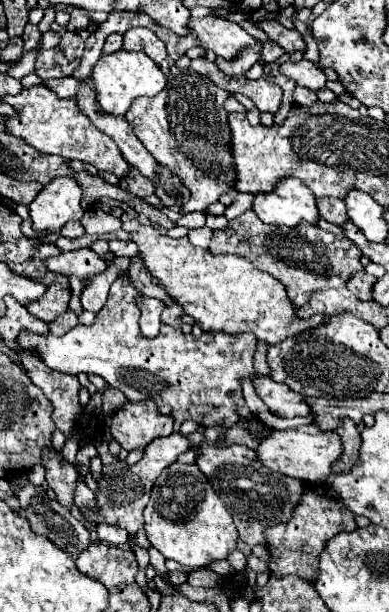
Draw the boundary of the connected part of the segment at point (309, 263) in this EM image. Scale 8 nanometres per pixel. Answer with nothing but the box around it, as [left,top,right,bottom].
[210,211,364,307]

